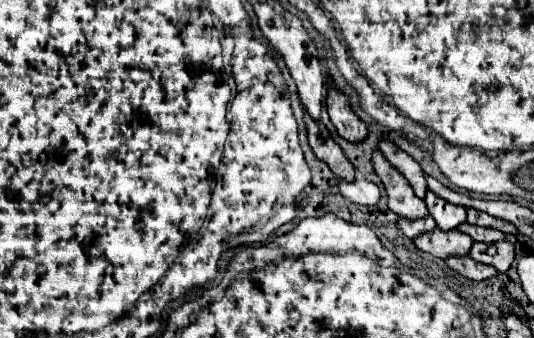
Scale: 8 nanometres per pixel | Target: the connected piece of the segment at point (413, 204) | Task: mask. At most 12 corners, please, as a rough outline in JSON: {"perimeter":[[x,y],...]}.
{"perimeter":[[374,153],[374,169],[388,193],[388,207],[404,219],[428,217],[410,183]]}

